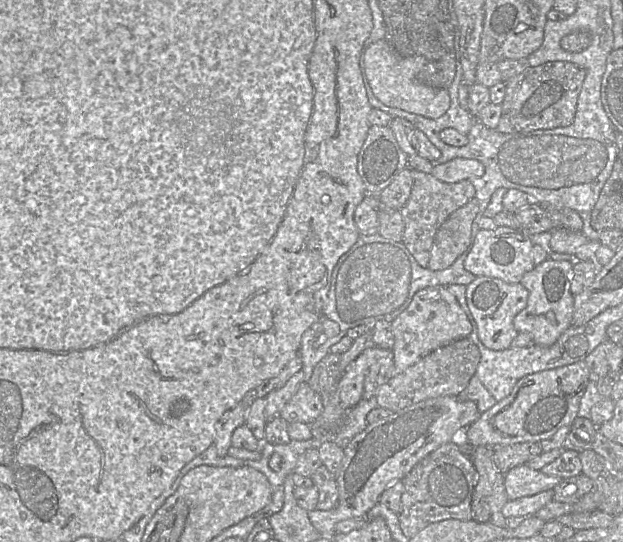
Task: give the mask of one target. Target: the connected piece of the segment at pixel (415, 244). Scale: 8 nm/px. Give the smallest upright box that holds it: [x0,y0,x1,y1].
[401,169,475,268]

